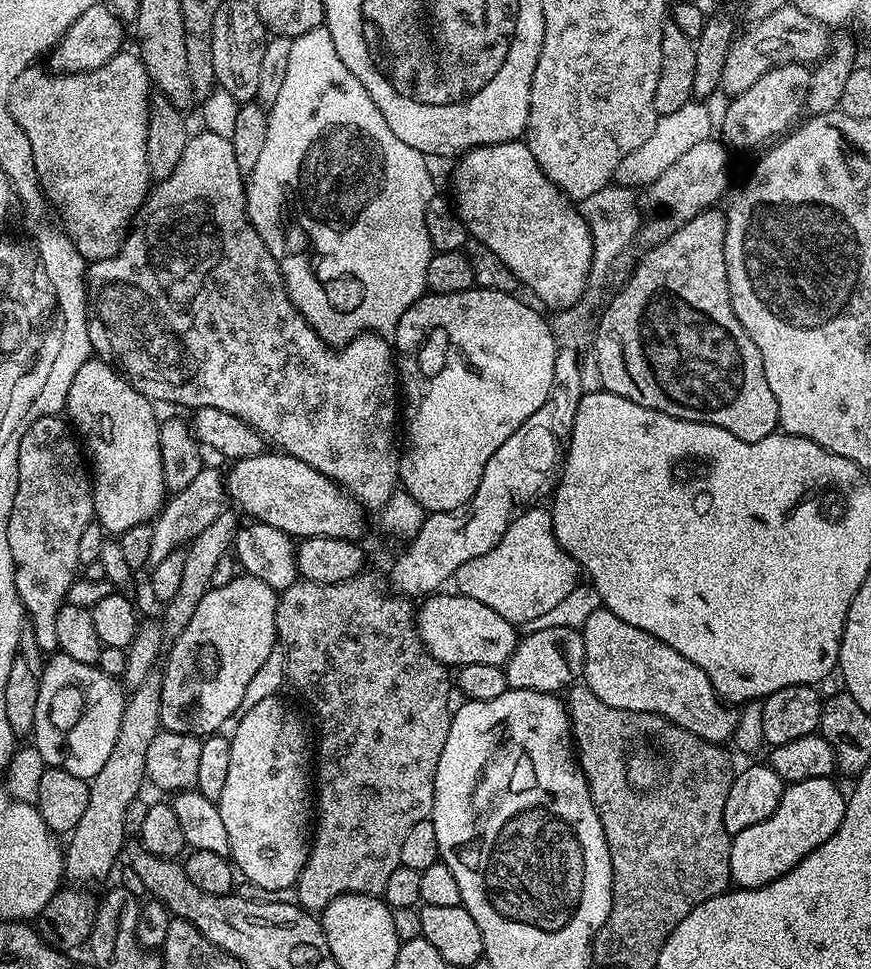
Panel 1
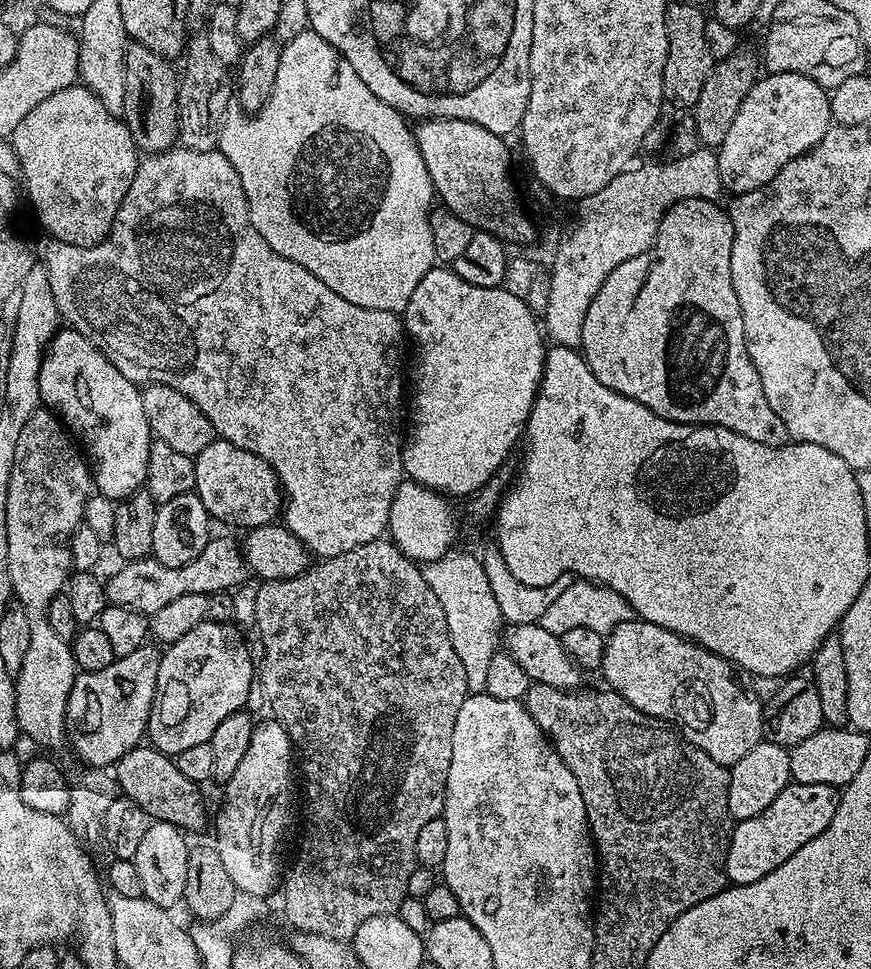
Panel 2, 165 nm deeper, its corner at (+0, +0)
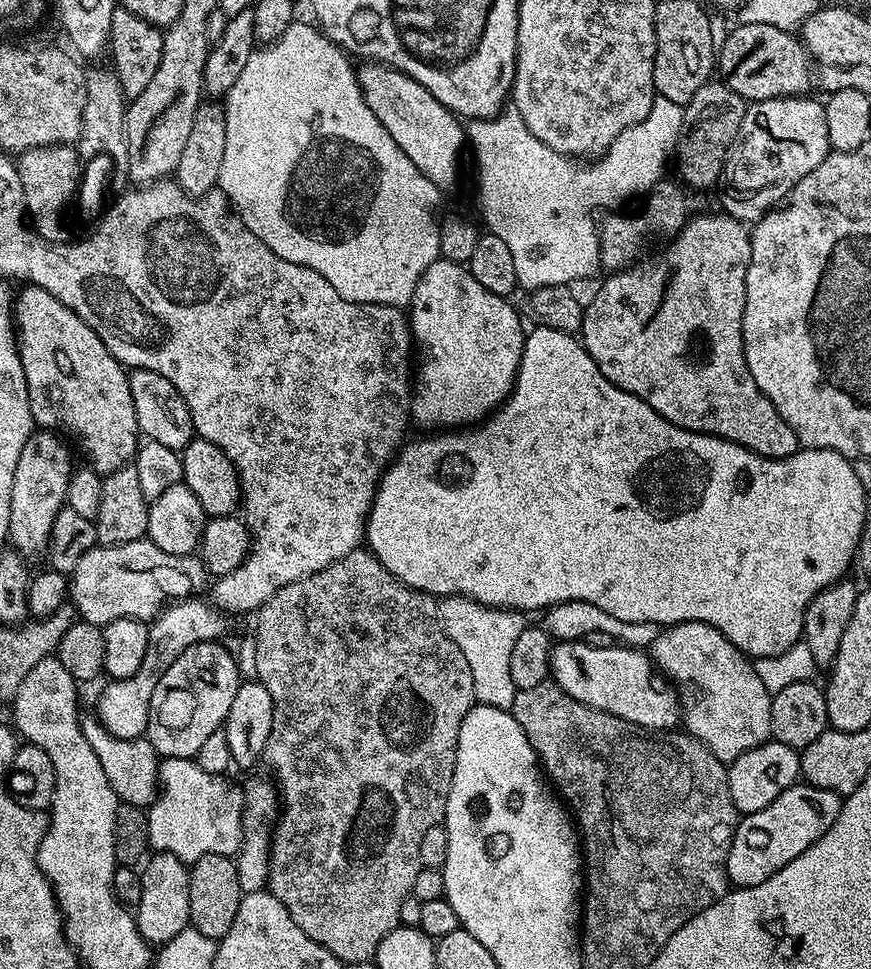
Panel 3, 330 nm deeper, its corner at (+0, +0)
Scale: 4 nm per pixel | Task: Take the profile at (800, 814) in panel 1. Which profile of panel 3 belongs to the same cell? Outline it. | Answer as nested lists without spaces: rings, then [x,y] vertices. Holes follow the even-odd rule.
[[[797,782],[788,788],[766,810],[747,813],[737,823],[736,833],[728,855],[728,879],[737,888],[758,886],[770,874],[782,870],[786,862],[794,862],[802,850],[814,846],[838,818],[842,798],[837,792],[815,788],[812,784]]]

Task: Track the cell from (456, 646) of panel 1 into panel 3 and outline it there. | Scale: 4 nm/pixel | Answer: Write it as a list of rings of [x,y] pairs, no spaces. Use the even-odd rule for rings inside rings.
[[[566,640],[552,645],[551,679],[566,690],[570,698],[578,698],[578,702],[586,706],[626,718],[626,722],[634,722],[639,728],[675,729],[682,720],[677,689],[664,678],[656,684],[655,675],[649,653],[636,646],[594,650],[594,646],[583,640]]]

